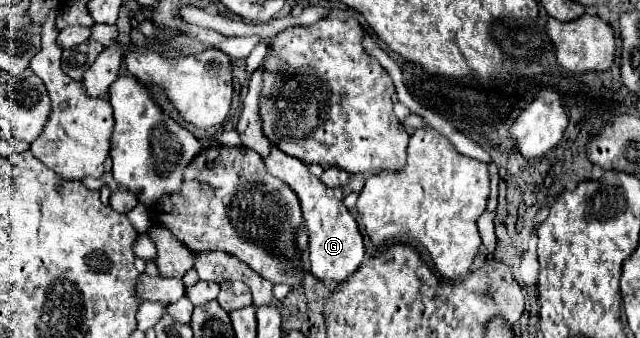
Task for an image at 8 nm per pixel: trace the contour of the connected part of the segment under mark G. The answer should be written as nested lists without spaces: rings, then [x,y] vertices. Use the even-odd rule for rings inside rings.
[[[271,147],[271,155],[265,159],[267,171],[287,183],[299,203],[303,213],[303,223],[307,225],[309,233],[309,263],[311,263],[311,275],[319,281],[341,281],[347,279],[365,259],[365,245],[359,231],[359,225],[351,211],[345,207],[341,199],[335,199],[333,189],[325,187],[317,177],[309,173],[309,167],[285,153],[281,153],[277,147]]]

